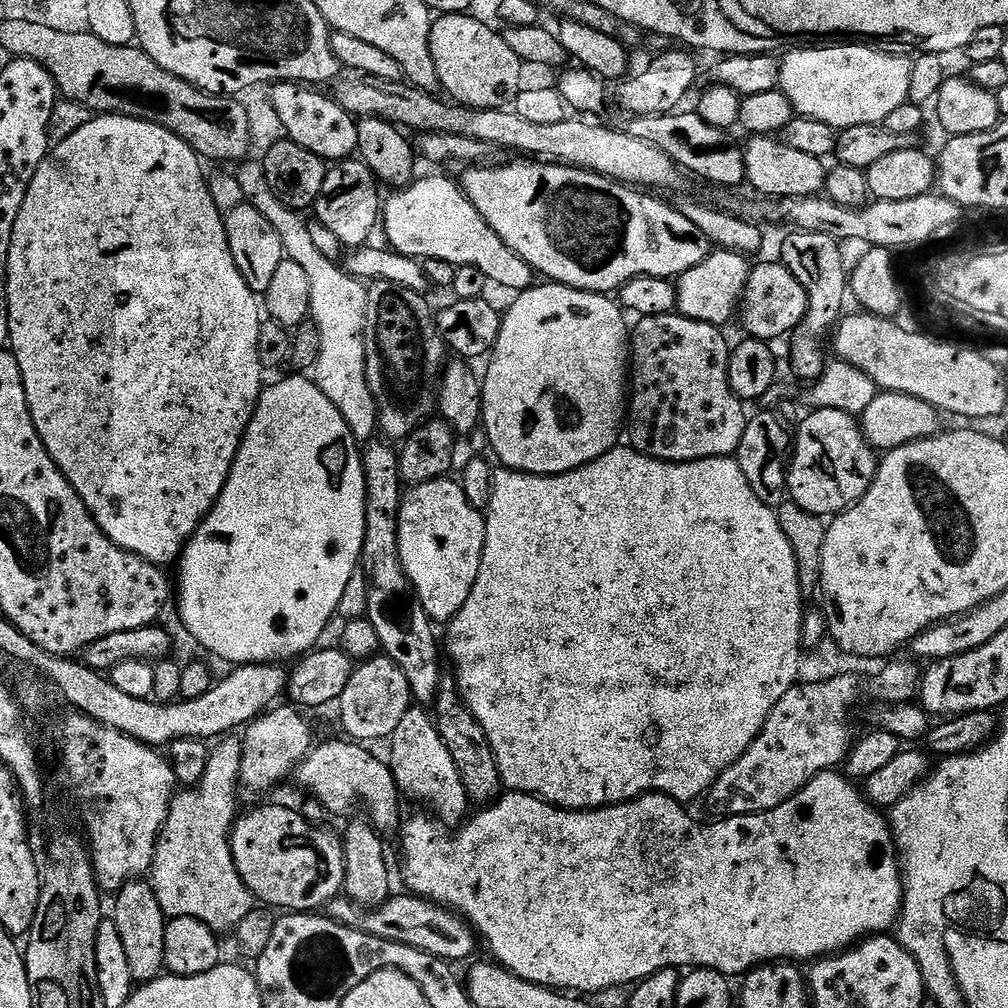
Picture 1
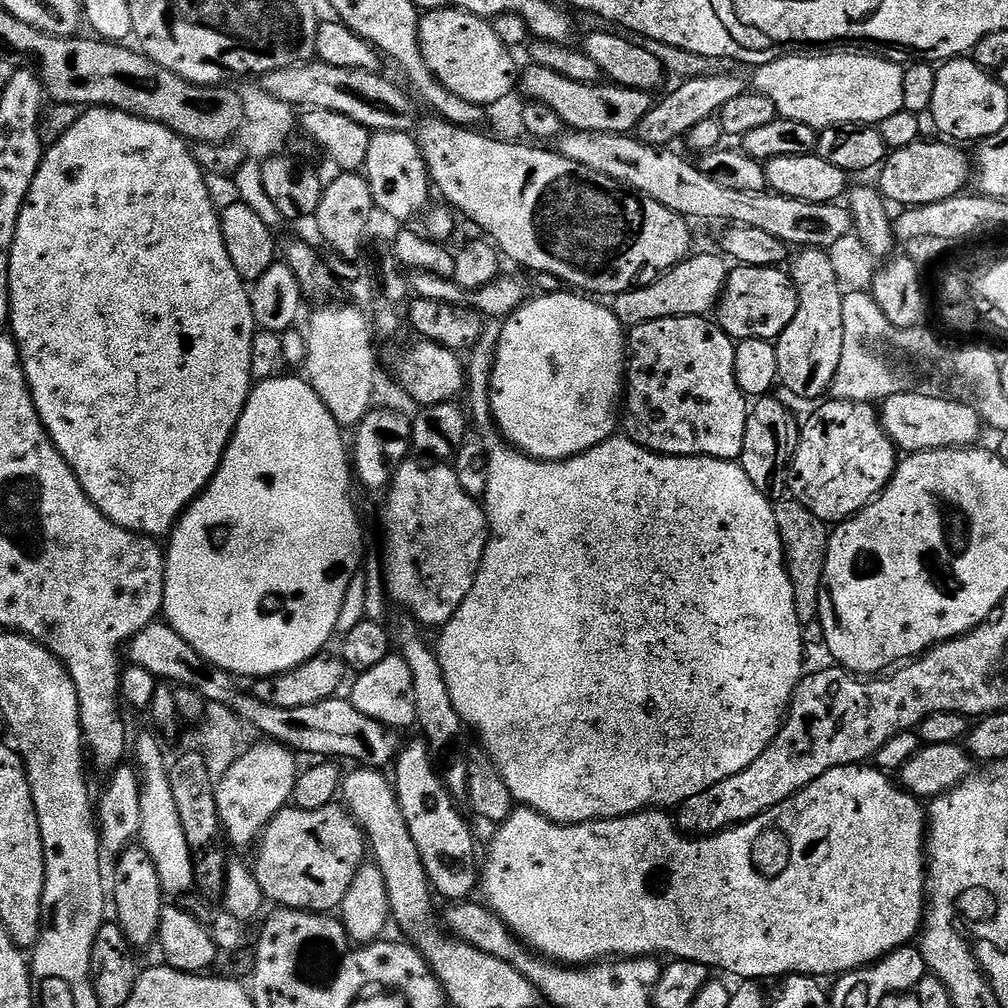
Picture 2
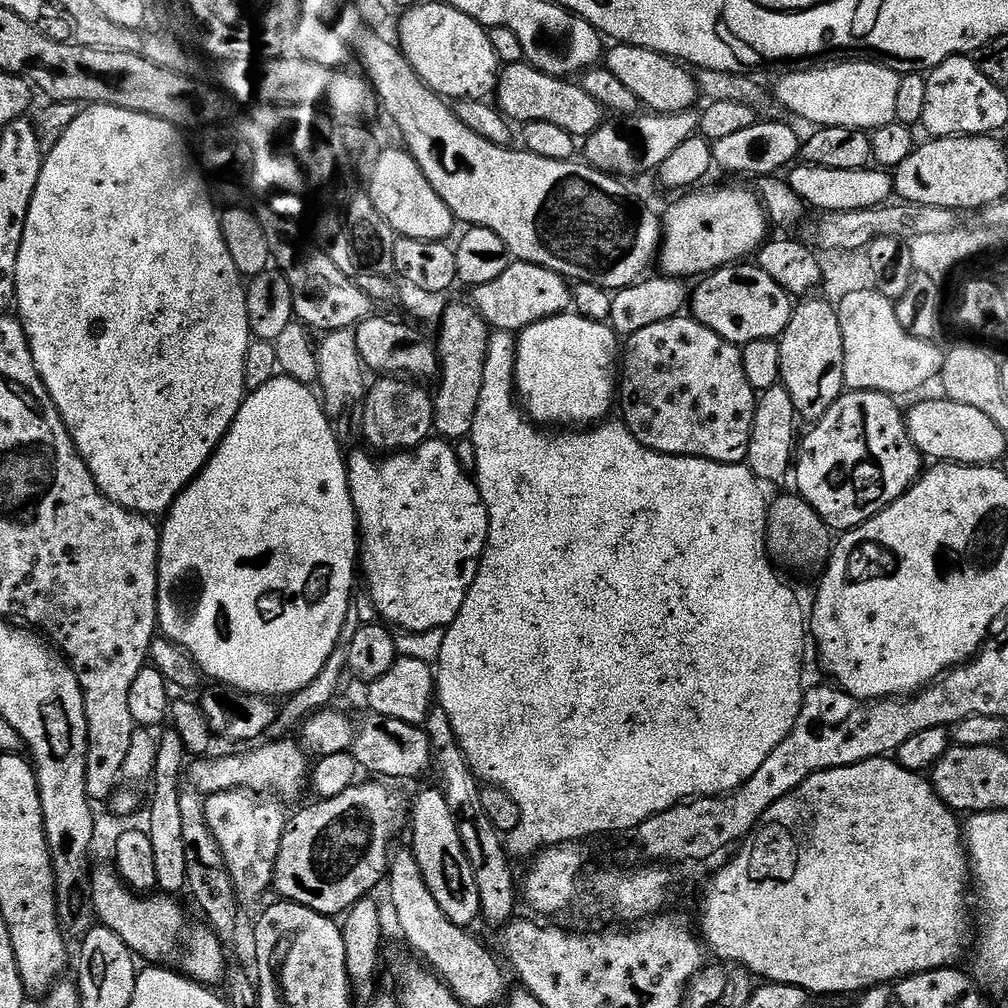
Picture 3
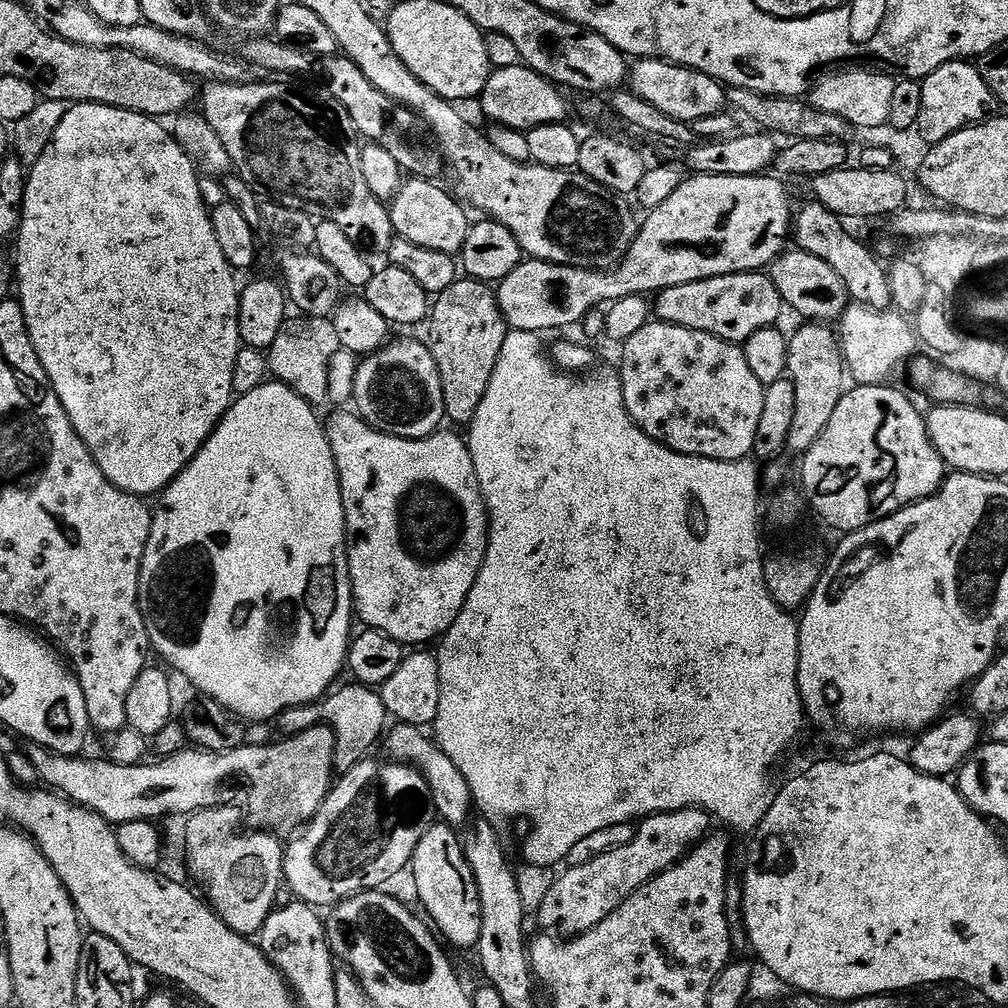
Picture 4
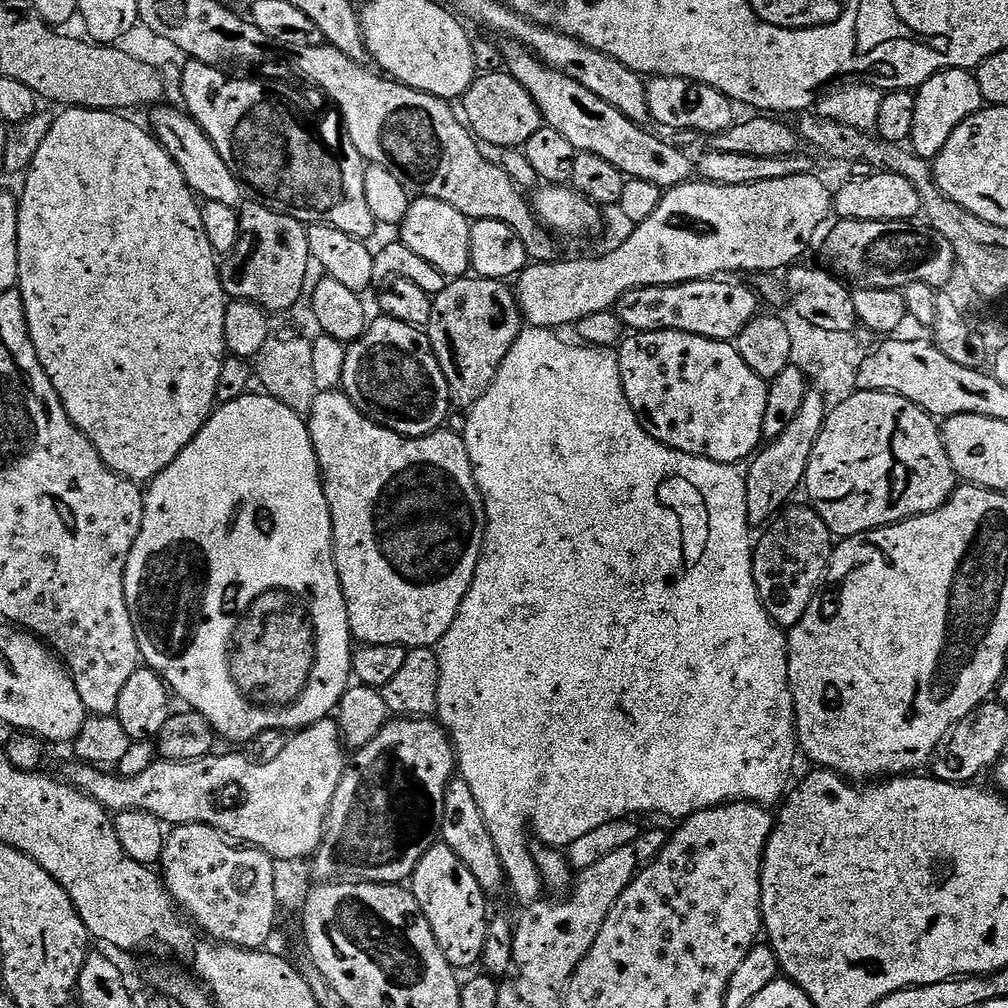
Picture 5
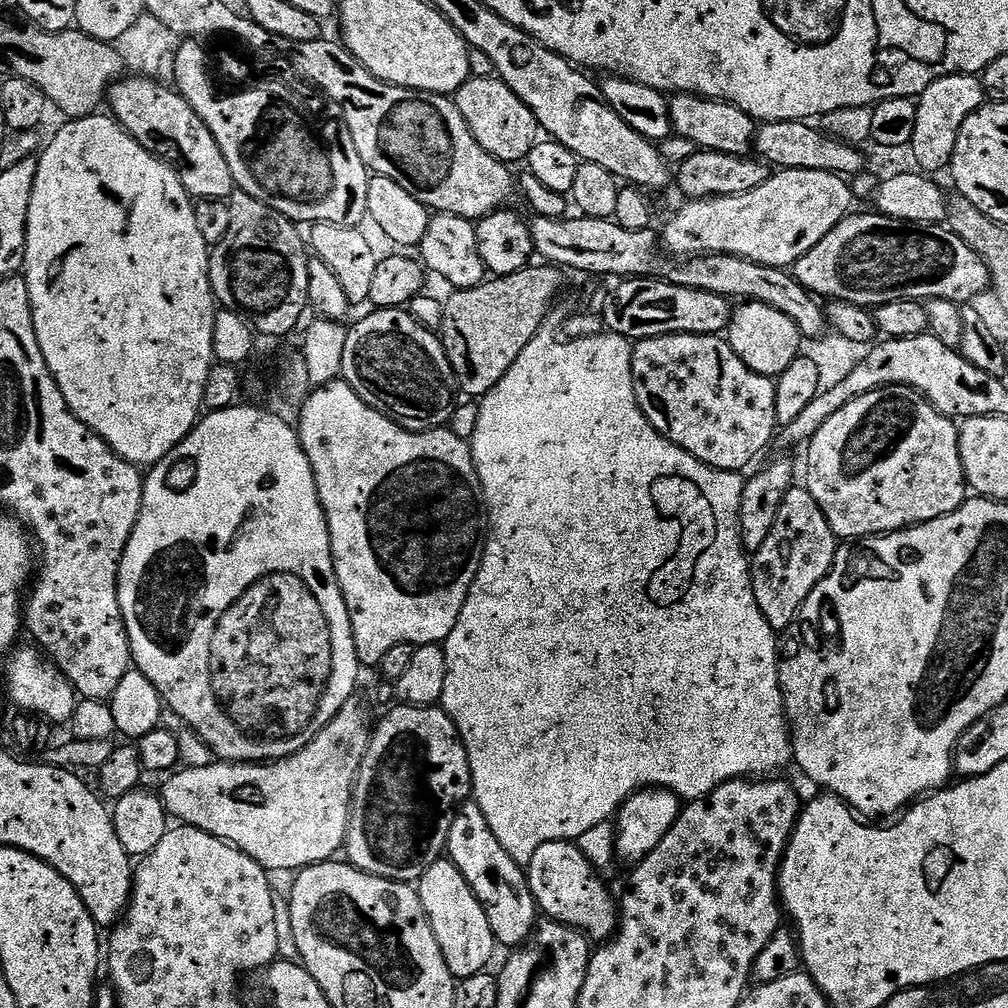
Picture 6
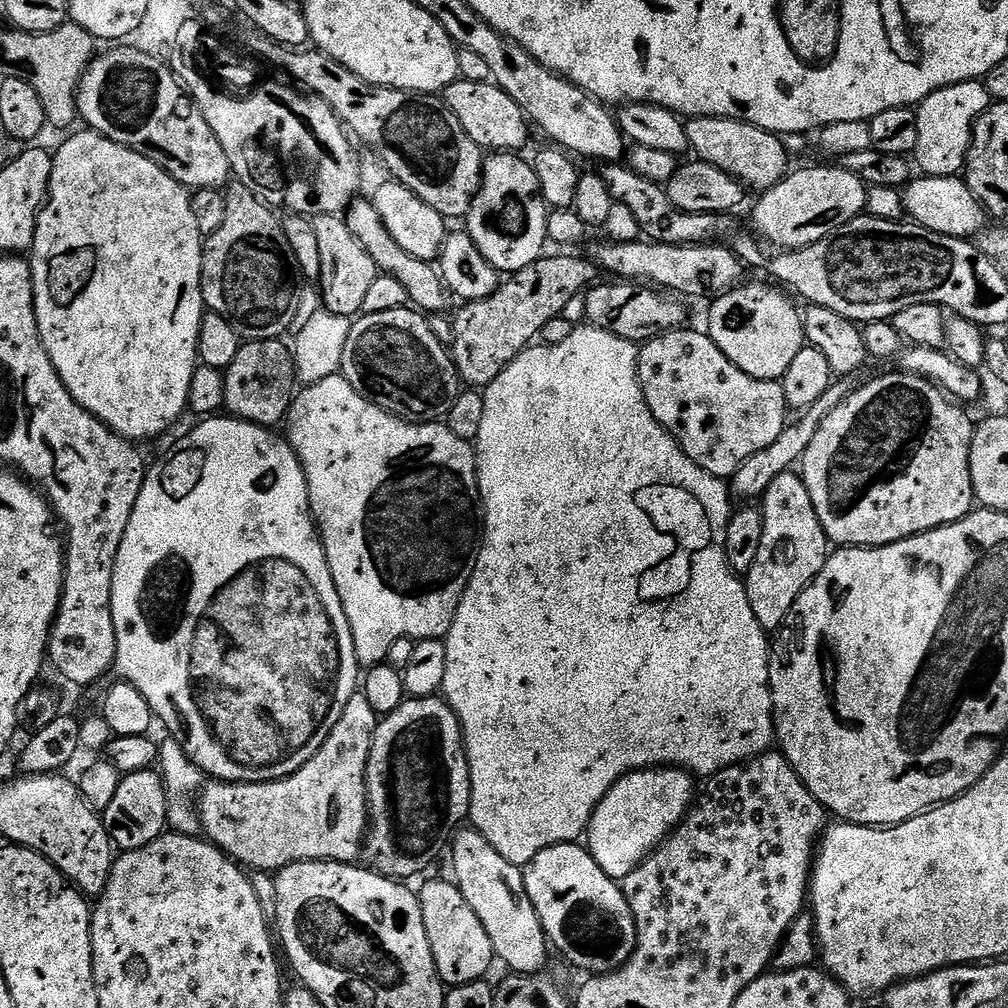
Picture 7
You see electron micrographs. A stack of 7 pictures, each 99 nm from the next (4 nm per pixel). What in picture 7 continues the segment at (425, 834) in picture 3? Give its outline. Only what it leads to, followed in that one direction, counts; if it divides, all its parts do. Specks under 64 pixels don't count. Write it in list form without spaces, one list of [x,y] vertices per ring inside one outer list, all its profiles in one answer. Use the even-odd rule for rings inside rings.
[[[447,878],[430,881],[424,889],[419,889],[418,895],[426,922],[426,938],[430,938],[430,950],[440,979],[448,986],[485,979],[488,967],[494,964],[494,953],[486,930],[482,930],[482,922],[478,922],[478,915],[466,902],[462,890]]]

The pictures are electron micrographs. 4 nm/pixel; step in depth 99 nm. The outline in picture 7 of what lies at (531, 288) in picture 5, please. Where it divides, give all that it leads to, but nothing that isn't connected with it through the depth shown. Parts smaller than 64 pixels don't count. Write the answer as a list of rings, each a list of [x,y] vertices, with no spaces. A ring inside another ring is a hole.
[[[842,166],[800,168],[797,172],[795,169],[757,199],[760,201],[752,212],[751,227],[765,241],[768,239],[770,243],[777,244],[777,249],[804,248],[826,238],[826,234],[838,230],[838,226],[846,226],[846,222],[855,220],[864,212],[867,197],[866,185]]]

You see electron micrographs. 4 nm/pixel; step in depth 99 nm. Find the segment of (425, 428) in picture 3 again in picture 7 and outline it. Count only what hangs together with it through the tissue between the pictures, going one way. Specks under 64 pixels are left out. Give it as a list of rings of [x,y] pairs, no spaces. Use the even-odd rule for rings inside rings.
[[[408,306],[361,315],[346,338],[340,372],[382,410],[418,424],[443,421],[462,391],[449,349],[431,332],[429,321]]]

